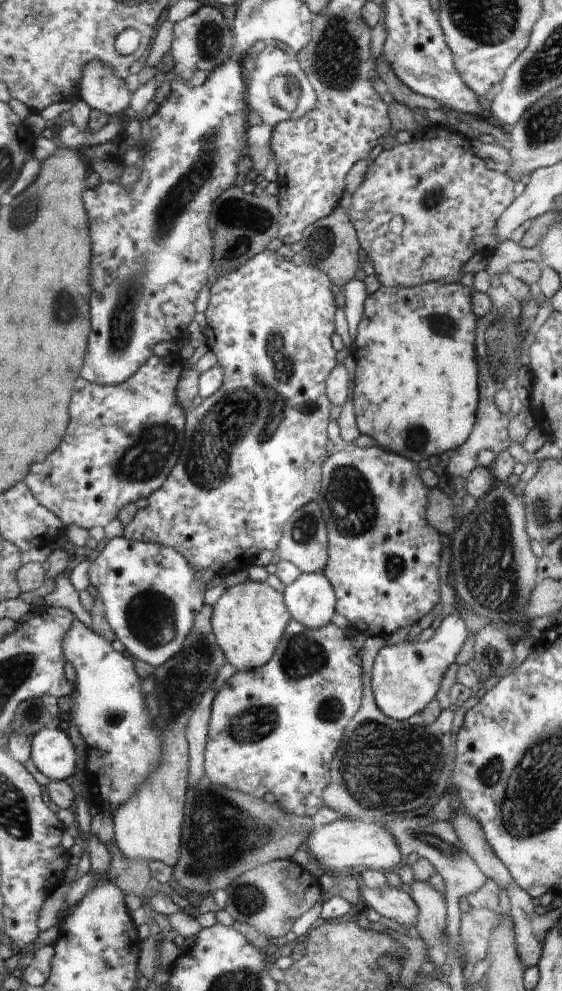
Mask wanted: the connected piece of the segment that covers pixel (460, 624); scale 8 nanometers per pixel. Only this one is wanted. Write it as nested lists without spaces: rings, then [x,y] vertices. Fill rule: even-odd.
[[[458,609],[446,616],[435,631],[434,638],[427,642],[404,641],[385,645],[378,651],[371,670],[371,687],[379,709],[390,718],[406,721],[434,700],[443,676],[471,637],[465,618]]]

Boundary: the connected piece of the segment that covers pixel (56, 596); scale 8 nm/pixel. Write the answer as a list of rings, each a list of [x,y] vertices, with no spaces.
[[[68,571],[60,573],[56,577],[56,588],[45,600],[48,607],[64,607],[70,609],[78,619],[91,628],[91,615],[82,605],[80,591],[76,590],[76,586],[72,584]]]

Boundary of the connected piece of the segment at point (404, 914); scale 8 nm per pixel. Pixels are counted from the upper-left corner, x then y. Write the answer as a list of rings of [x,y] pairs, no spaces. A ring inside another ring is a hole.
[[[384,885],[382,888],[373,889],[364,886],[360,891],[367,907],[376,910],[380,916],[392,918],[407,926],[414,924],[418,907],[402,887]]]

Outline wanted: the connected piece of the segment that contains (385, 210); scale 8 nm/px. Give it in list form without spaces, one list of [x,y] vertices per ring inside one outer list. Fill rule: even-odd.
[[[429,124],[414,134],[413,139],[407,144],[397,143],[394,148],[384,149],[374,164],[367,168],[362,184],[352,195],[352,207],[348,209],[348,214],[351,215],[351,221],[358,231],[359,243],[366,250],[367,258],[374,265],[375,276],[380,284],[387,287],[417,287],[427,282],[458,283],[466,273],[466,264],[472,257],[476,256],[478,252],[486,252],[486,250],[496,248],[499,235],[498,222],[512,202],[515,201],[514,194],[512,194],[514,179],[506,172],[500,174],[500,172],[486,168],[486,161],[480,160],[480,157],[472,150],[471,141],[466,135],[459,133],[450,126]],[[396,215],[400,215],[404,219],[404,229],[401,234],[392,233],[388,225],[392,217]]]

